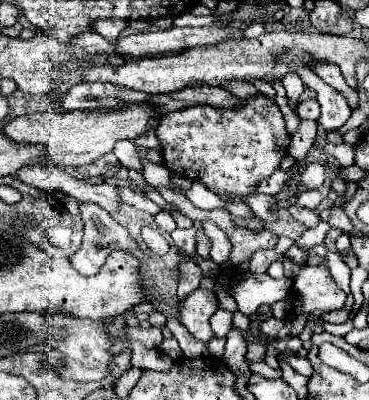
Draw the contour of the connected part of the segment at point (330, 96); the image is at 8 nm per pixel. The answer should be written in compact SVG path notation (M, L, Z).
M298 69L296 75L308 87L312 87L318 93L318 103L322 107L322 113L320 113L320 119L318 119L320 127L324 127L324 129L340 129L348 121L348 117L352 113L352 109L348 107L348 101L344 101L344 95L340 91L332 89L330 85L326 85L320 77L316 77L308 69Z

